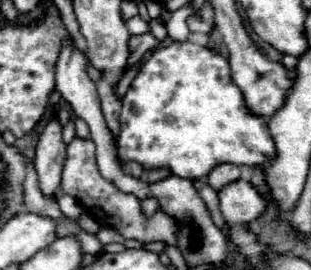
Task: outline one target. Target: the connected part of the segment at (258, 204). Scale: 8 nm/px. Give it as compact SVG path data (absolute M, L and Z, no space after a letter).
M232 181L218 191L220 211L228 225L246 225L254 221L266 207L264 197L248 181Z

